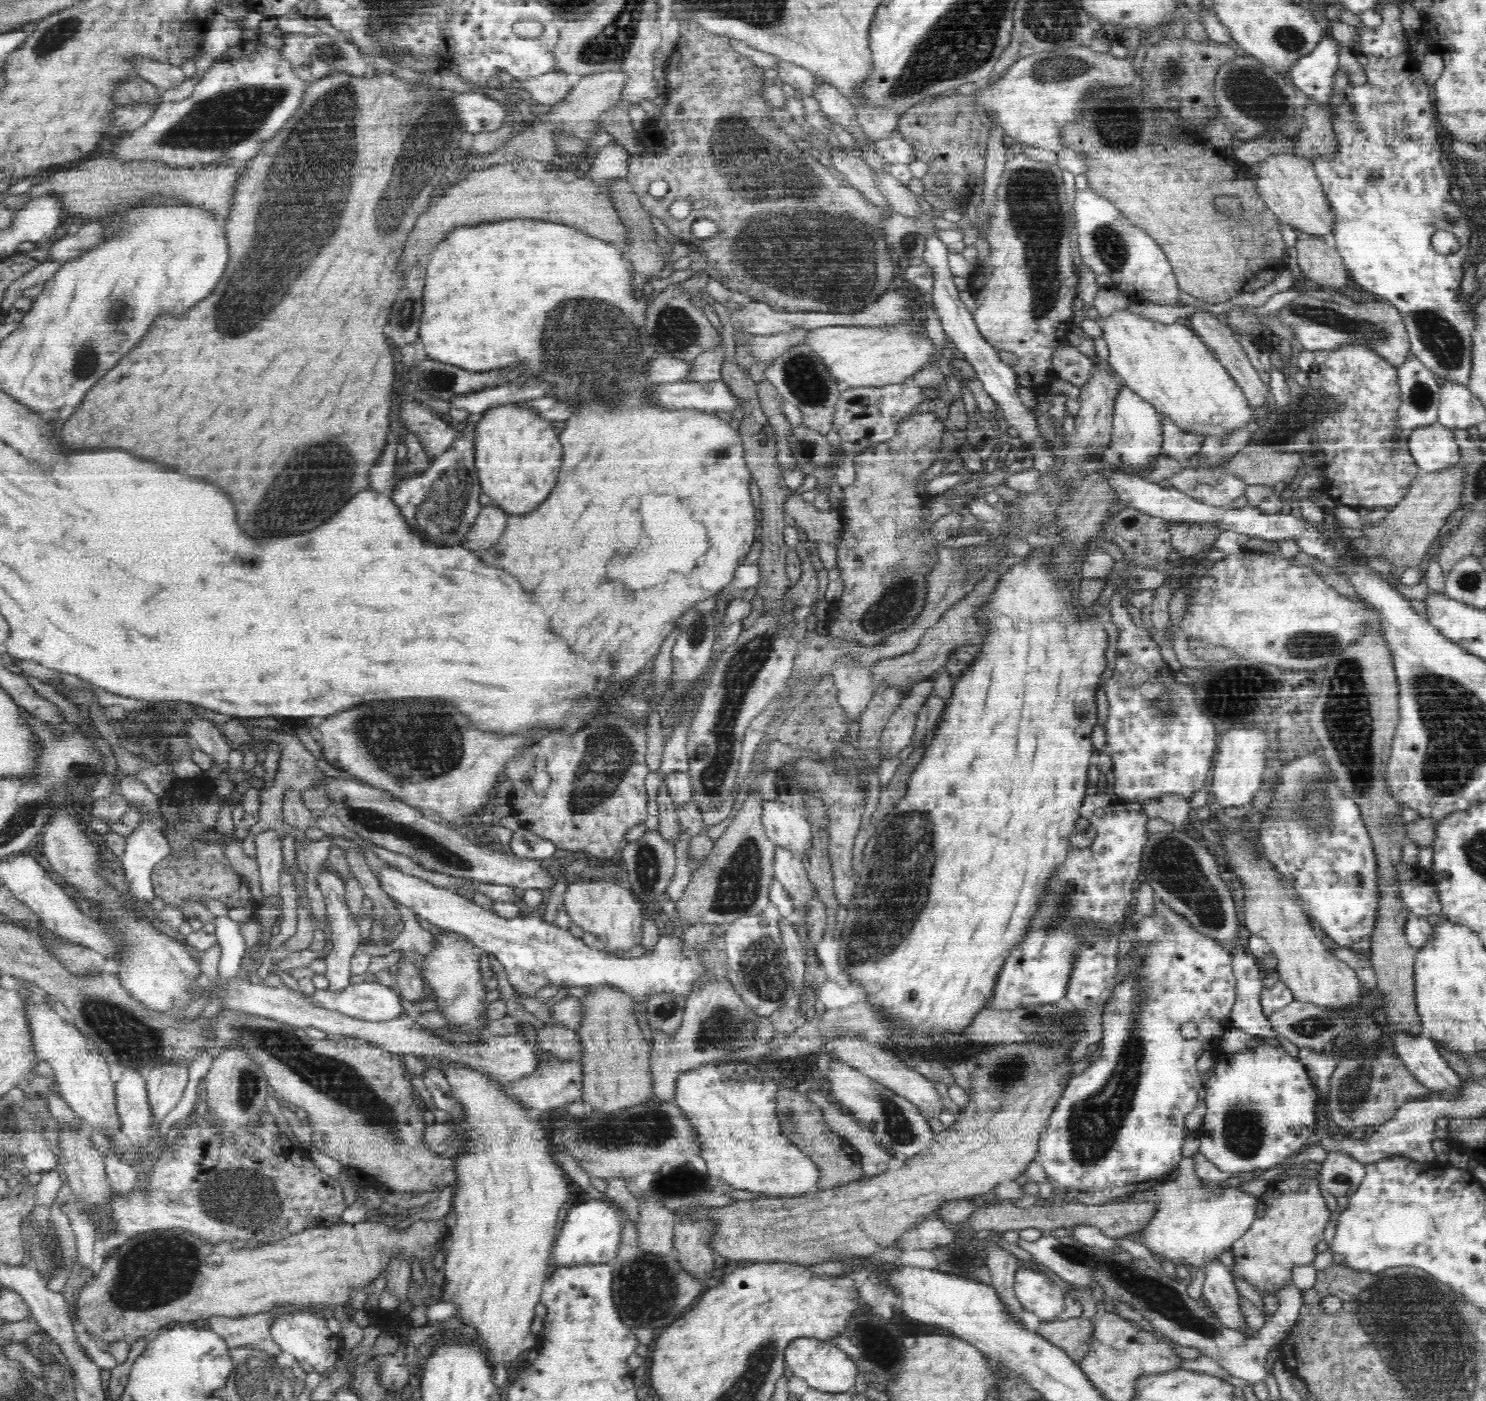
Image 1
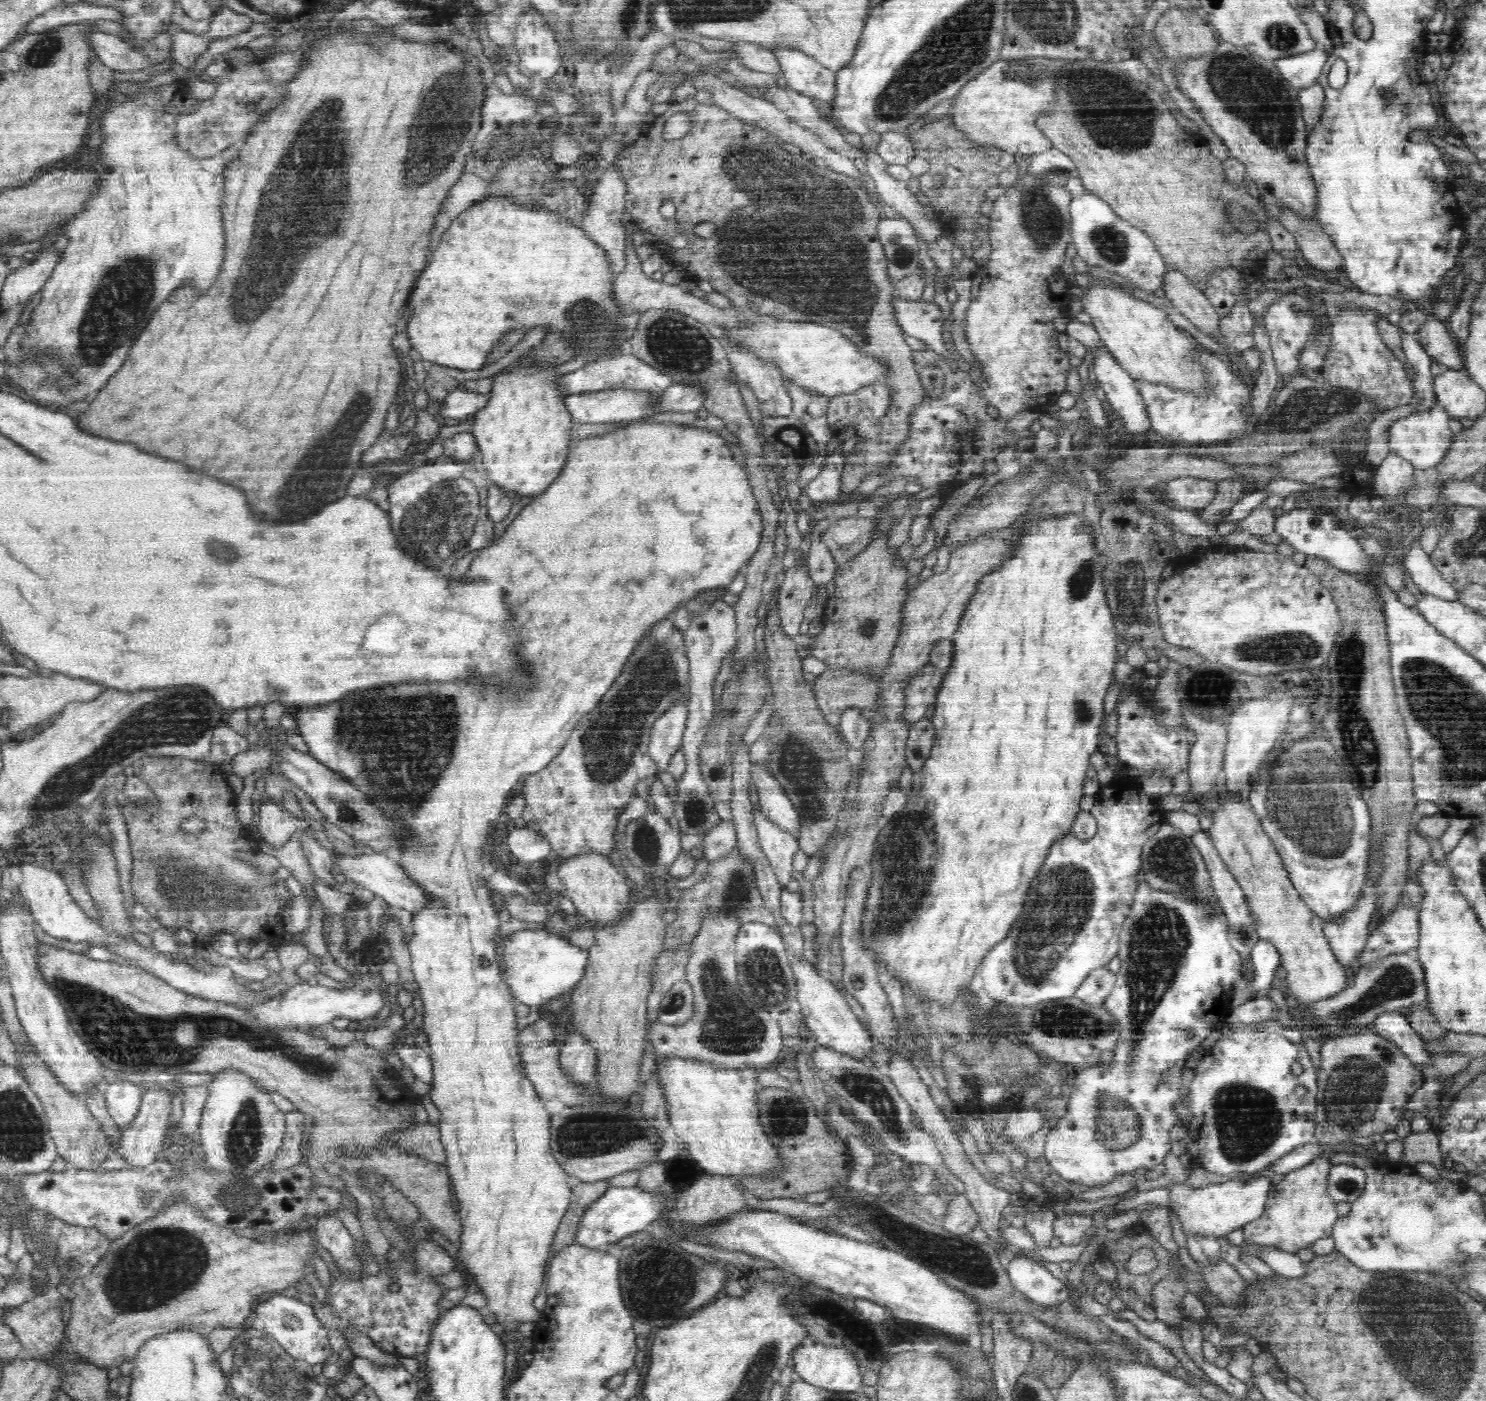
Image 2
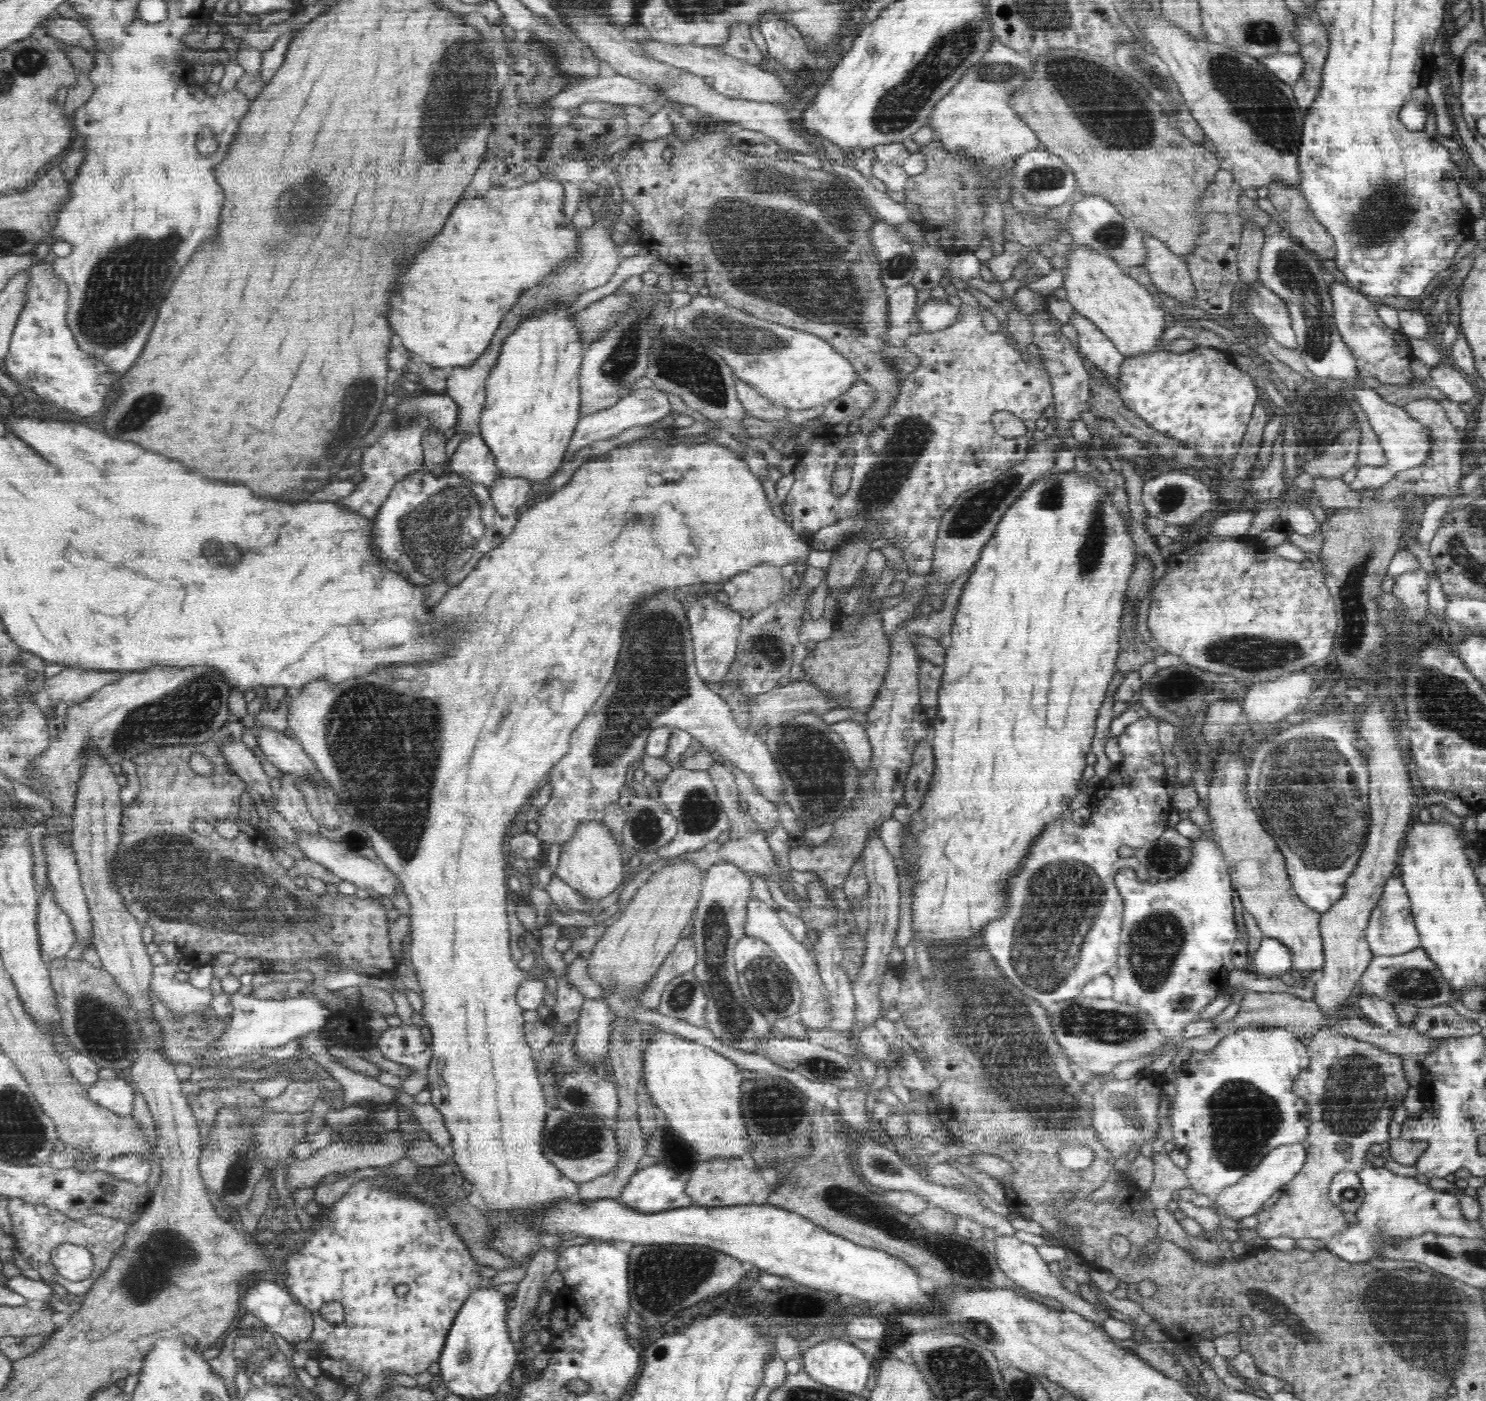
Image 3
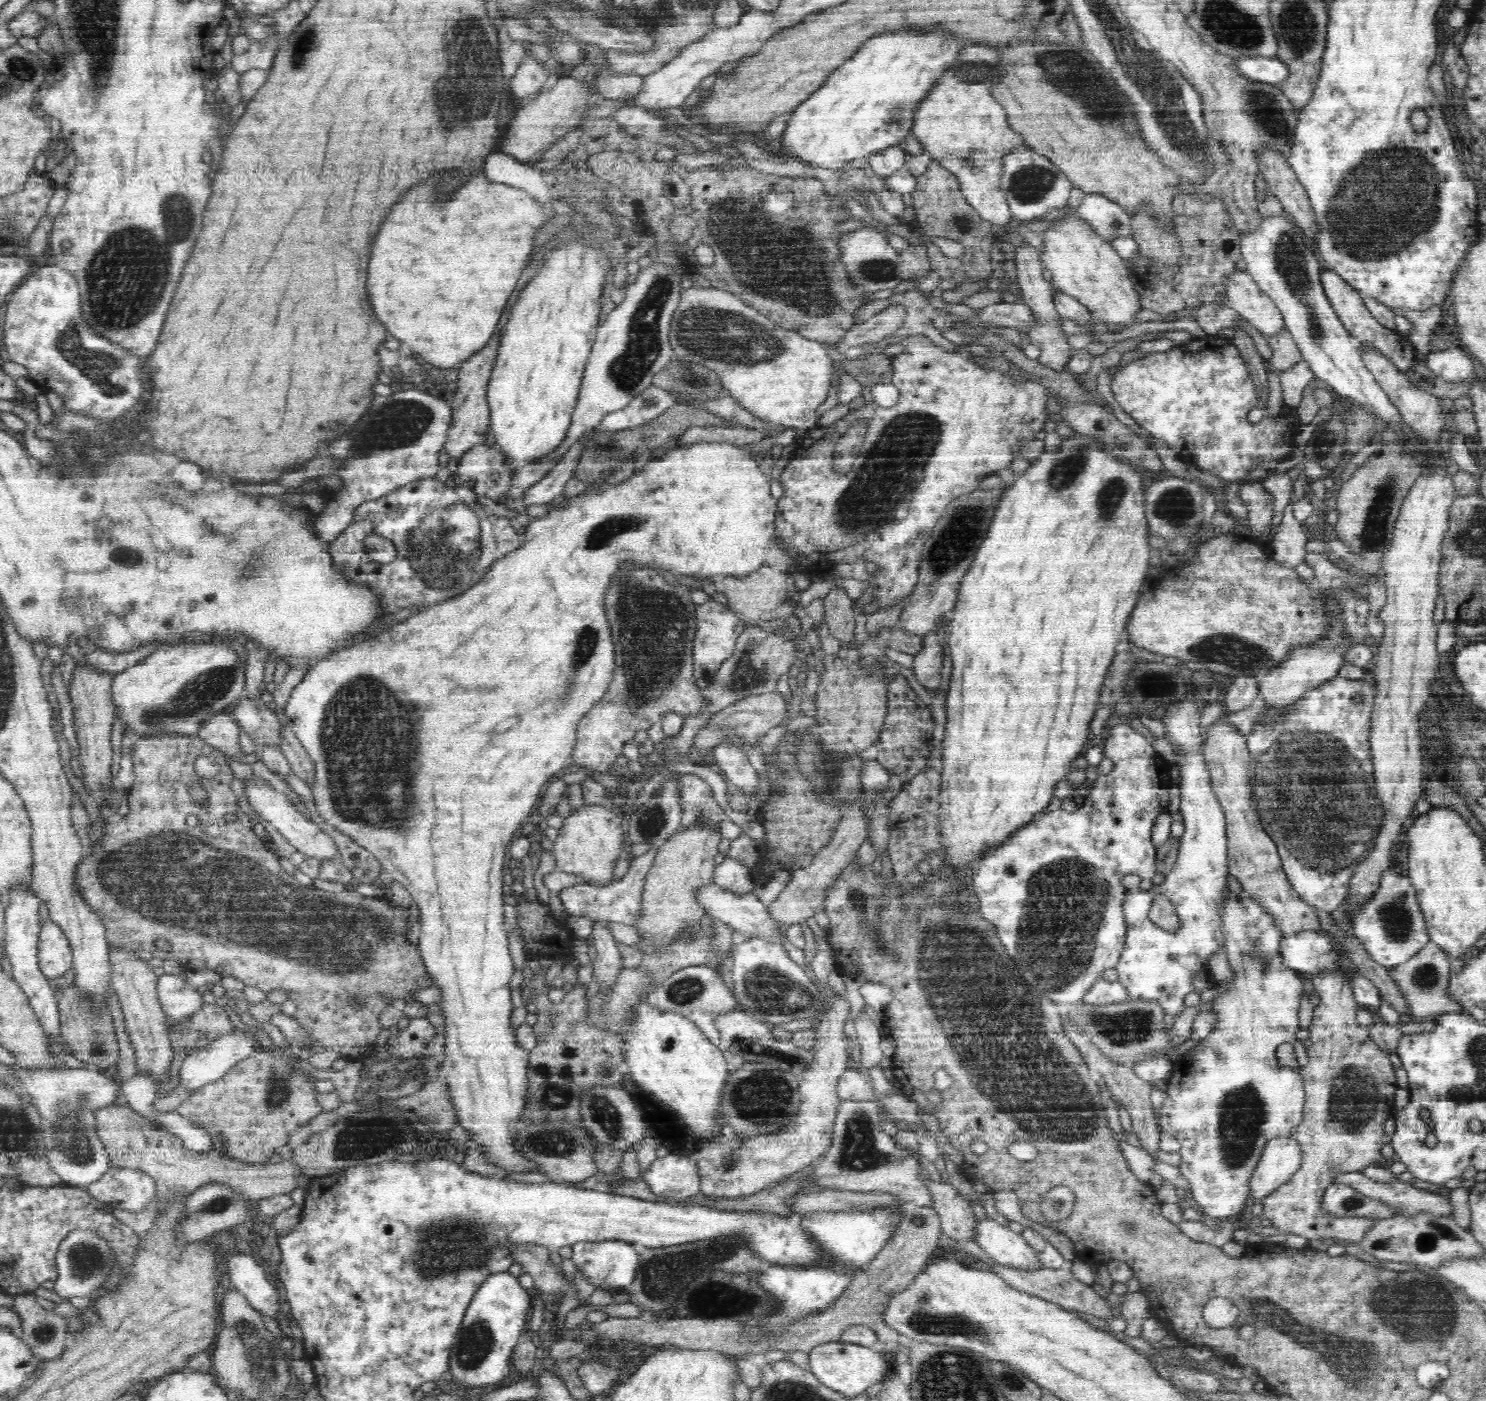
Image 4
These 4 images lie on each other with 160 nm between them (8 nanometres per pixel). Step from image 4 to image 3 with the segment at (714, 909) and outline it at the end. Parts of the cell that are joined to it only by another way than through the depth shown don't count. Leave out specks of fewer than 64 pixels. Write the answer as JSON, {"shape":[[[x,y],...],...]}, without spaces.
{"shape":[[[751,898],[747,904],[745,934],[755,934],[755,936],[759,936],[768,944],[771,944],[791,972],[796,984],[800,987],[801,998],[797,1012],[801,1024],[806,1029],[818,1031],[832,1030],[836,1026],[838,1013],[836,1013],[836,1007],[832,1005],[832,996],[830,996],[827,984],[819,975],[818,967],[809,946],[806,943],[798,942],[792,937],[790,932],[786,931],[784,925],[780,923],[780,919],[776,917],[776,911],[757,898]]]}

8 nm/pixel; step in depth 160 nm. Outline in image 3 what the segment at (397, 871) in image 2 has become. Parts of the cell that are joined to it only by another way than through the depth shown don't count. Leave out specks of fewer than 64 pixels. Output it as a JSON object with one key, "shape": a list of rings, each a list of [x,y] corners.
{"shape":[[[308,837],[299,839],[299,848],[307,855],[308,859],[325,866],[331,873],[334,873],[342,880],[352,882],[358,888],[362,888],[371,894],[381,894],[382,896],[394,896],[394,894],[405,893],[403,882],[388,868],[388,865],[378,859],[366,858],[366,856],[356,856],[347,853],[338,843],[328,841],[324,837]]]}

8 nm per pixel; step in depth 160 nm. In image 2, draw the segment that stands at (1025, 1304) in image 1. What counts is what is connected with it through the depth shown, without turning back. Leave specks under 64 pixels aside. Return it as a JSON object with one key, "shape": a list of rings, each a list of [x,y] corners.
{"shape":[[[1023,1254],[1012,1256],[1006,1264],[1011,1284],[1029,1301],[1048,1309],[1068,1299],[1066,1285],[1049,1266],[1028,1259]]]}

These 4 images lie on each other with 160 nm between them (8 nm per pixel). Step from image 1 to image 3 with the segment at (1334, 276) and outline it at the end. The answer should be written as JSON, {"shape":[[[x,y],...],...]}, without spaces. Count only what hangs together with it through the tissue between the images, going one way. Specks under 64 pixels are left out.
{"shape":[[[1278,186],[1269,188],[1268,198],[1277,213],[1284,219],[1287,234],[1301,244],[1318,261],[1335,260],[1335,238],[1313,215],[1299,187]]]}

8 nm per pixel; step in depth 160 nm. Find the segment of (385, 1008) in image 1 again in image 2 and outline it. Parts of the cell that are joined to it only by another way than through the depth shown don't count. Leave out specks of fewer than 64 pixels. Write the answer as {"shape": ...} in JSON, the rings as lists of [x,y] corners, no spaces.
{"shape":[[[362,952],[353,954],[355,967],[357,968],[358,982],[354,987],[345,987],[344,990],[334,990],[319,983],[298,982],[283,994],[281,1000],[272,999],[268,1004],[256,1006],[250,1010],[258,1017],[258,1021],[266,1026],[291,1027],[292,1029],[313,1029],[317,1025],[330,1023],[334,1018],[345,1017],[353,1022],[376,1018],[377,1014],[386,1008],[386,1000],[382,990],[376,986],[376,982],[370,978],[366,957]]]}

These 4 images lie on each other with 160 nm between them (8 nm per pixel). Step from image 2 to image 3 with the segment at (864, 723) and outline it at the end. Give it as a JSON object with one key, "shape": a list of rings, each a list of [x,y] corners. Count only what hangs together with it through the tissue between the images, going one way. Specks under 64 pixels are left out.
{"shape":[[[846,719],[831,724],[830,727],[842,737],[853,764],[859,770],[868,766],[870,745],[868,745],[864,722],[856,719]]]}

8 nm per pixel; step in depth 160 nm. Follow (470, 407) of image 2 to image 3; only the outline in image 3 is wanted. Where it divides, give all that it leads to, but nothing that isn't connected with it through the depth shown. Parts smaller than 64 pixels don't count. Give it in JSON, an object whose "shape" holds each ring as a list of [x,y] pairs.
{"shape":[[[436,393],[398,402],[397,409],[393,412],[393,415],[384,412],[376,422],[376,428],[372,430],[378,439],[362,456],[363,465],[361,471],[365,475],[364,480],[359,482],[354,494],[340,499],[339,502],[362,515],[378,516],[394,485],[400,482],[407,474],[421,470],[424,467],[423,448],[420,444],[422,428],[429,421],[437,425],[439,430],[443,432],[456,426],[459,412],[459,404],[454,398],[450,398],[447,394],[438,395]]]}

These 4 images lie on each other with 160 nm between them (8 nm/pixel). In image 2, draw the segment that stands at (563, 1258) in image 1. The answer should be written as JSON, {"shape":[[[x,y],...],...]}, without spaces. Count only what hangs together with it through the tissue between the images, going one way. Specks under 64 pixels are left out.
{"shape":[[[636,1187],[607,1188],[594,1202],[590,1202],[584,1208],[578,1220],[578,1228],[574,1232],[572,1245],[594,1249],[600,1253],[614,1252],[614,1246],[622,1238],[645,1230],[656,1219],[658,1219],[658,1203],[650,1195],[646,1195]]]}

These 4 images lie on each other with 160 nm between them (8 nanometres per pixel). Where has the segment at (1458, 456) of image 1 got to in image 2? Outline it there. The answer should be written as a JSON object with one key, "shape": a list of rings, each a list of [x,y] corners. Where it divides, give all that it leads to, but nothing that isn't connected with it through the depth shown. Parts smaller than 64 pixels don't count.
{"shape":[[[1436,400],[1436,408],[1431,411],[1402,417],[1389,428],[1389,448],[1410,461],[1416,469],[1432,468],[1446,456],[1455,439],[1449,421],[1448,415],[1440,409]]]}

